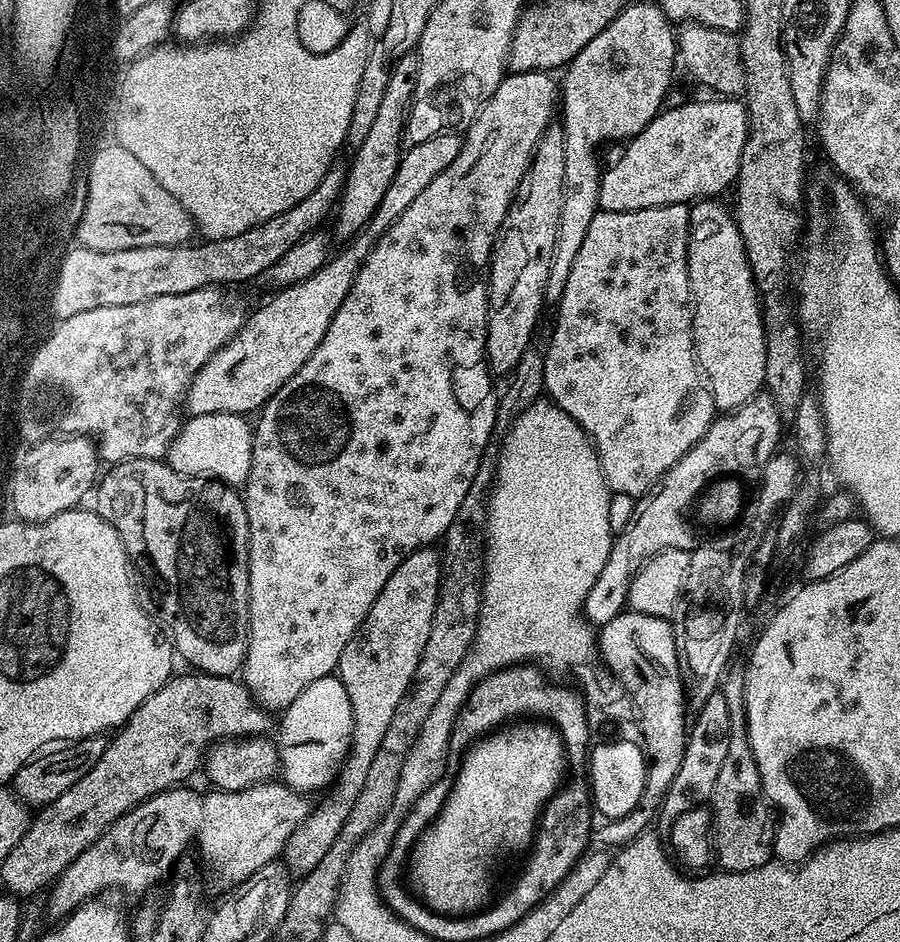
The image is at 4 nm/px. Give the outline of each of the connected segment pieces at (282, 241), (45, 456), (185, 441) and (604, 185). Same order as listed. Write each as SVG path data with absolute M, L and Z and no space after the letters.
M334 162L328 167L322 182L318 182L318 186L314 186L302 202L290 206L290 210L282 210L282 214L274 214L274 218L266 218L266 222L250 226L250 230L242 230L242 234L234 234L230 238L208 238L203 241L205 244L179 244L180 252L172 252L172 294L190 294L190 290L240 284L243 280L267 273L268 268L286 254L286 250L291 250L296 243L302 242L302 238L317 231L323 225L320 223L328 215L333 215L344 191L345 177L345 165Z
M75 434L41 440L20 460L12 472L12 508L21 521L42 524L63 512L73 511L98 480L98 449L87 436Z
M202 414L183 421L176 441L168 448L166 463L178 474L219 480L229 486L247 485L252 470L254 428L244 414Z
M736 98L692 100L689 104L669 107L654 117L638 135L623 145L624 153L605 167L601 175L600 205L605 212L646 210L650 206L688 204L697 198L716 198L719 192L735 185L742 162L742 150L748 141L748 110Z

